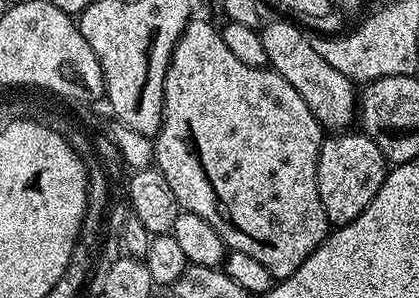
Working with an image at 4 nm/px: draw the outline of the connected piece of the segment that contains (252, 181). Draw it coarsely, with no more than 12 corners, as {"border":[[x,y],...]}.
{"border":[[193,18],[154,163],[288,279],[330,233],[298,89]]}

